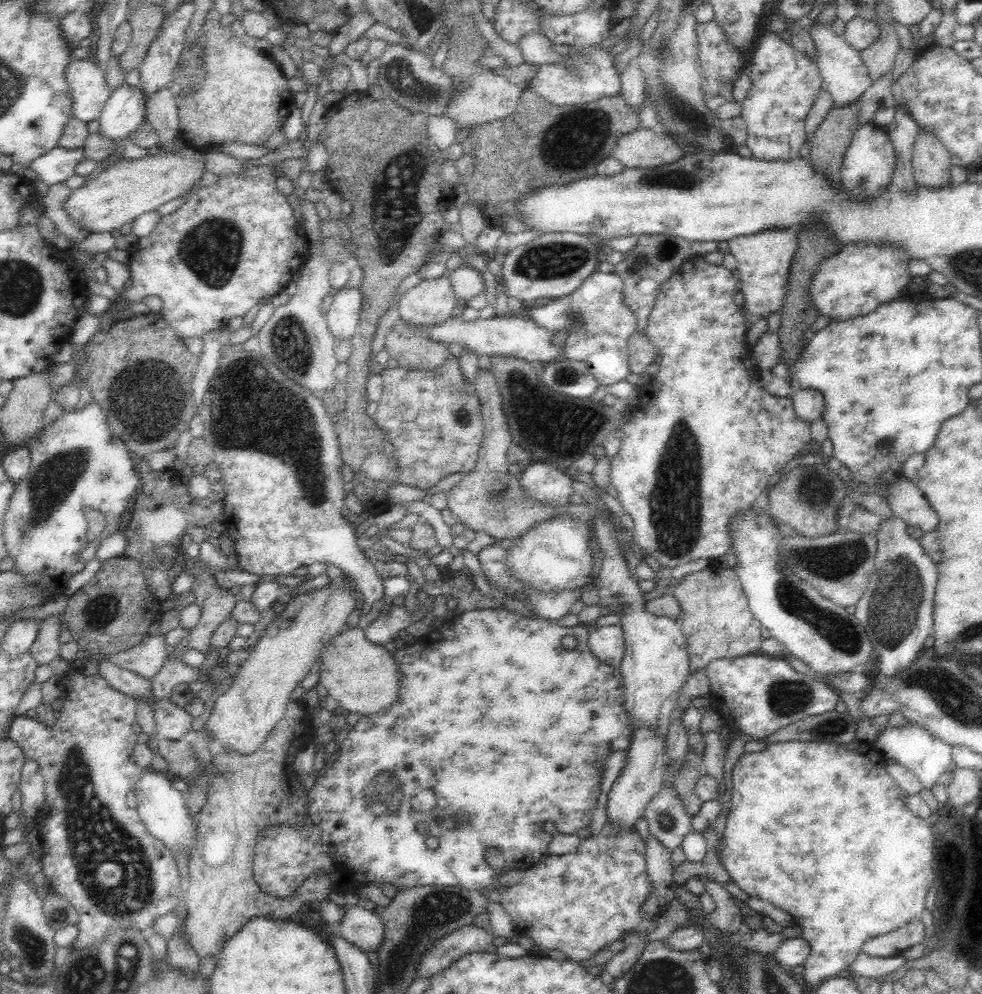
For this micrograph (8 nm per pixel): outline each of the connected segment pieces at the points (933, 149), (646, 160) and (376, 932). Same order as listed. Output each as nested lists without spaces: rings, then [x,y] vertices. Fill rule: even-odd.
[[[919,129],[913,152],[913,177],[918,187],[939,189],[952,185],[951,155],[936,135]]]
[[[639,126],[620,136],[612,156],[624,167],[647,168],[671,164],[687,154],[668,134],[657,134],[652,128]]]
[[[359,905],[343,908],[345,916],[338,920],[338,932],[348,941],[363,951],[378,950],[382,944],[384,927],[380,917]]]

